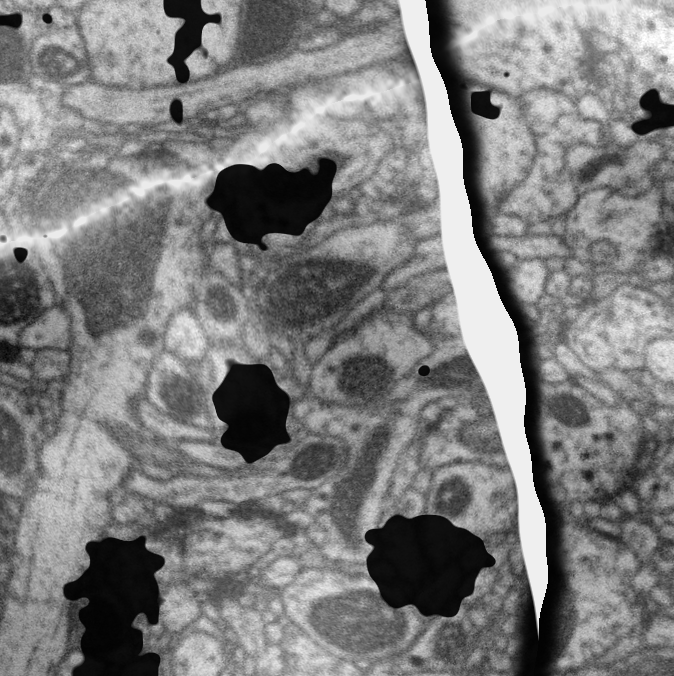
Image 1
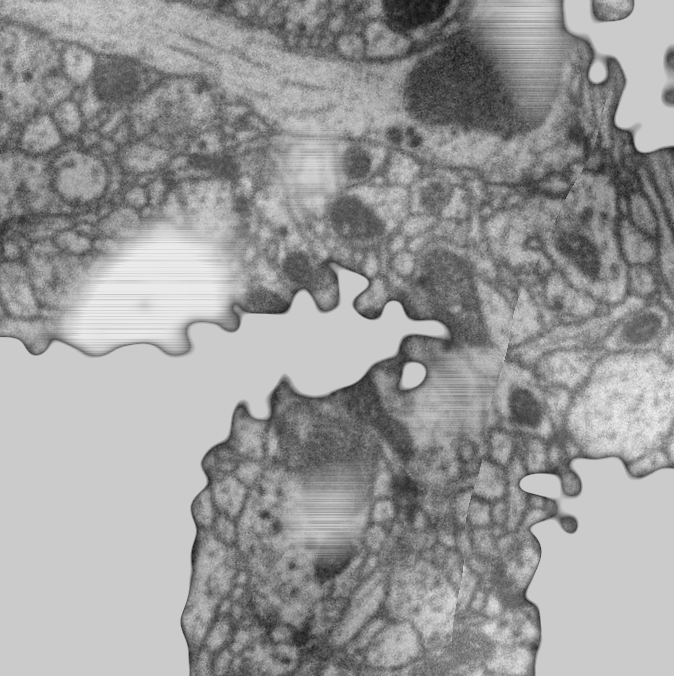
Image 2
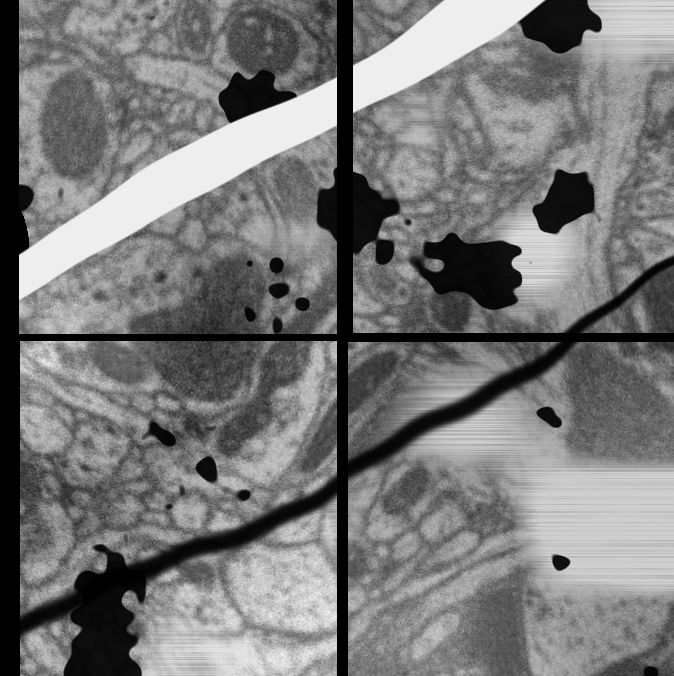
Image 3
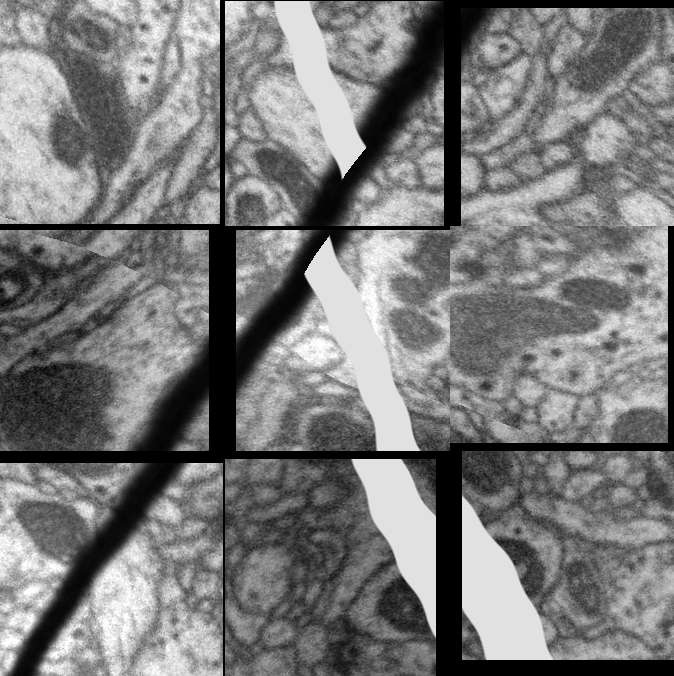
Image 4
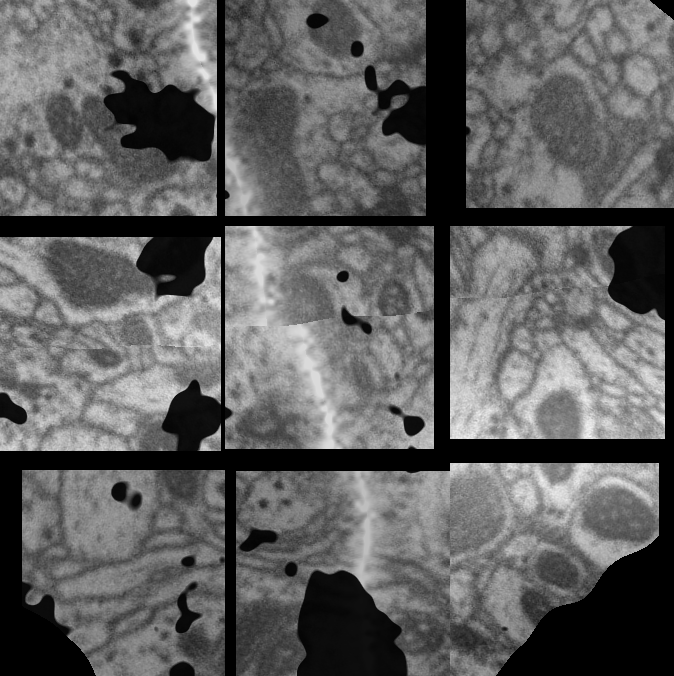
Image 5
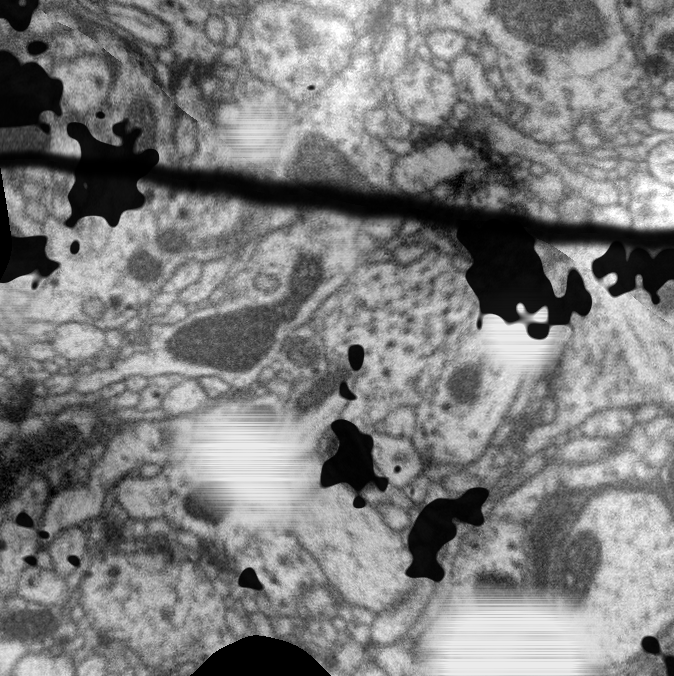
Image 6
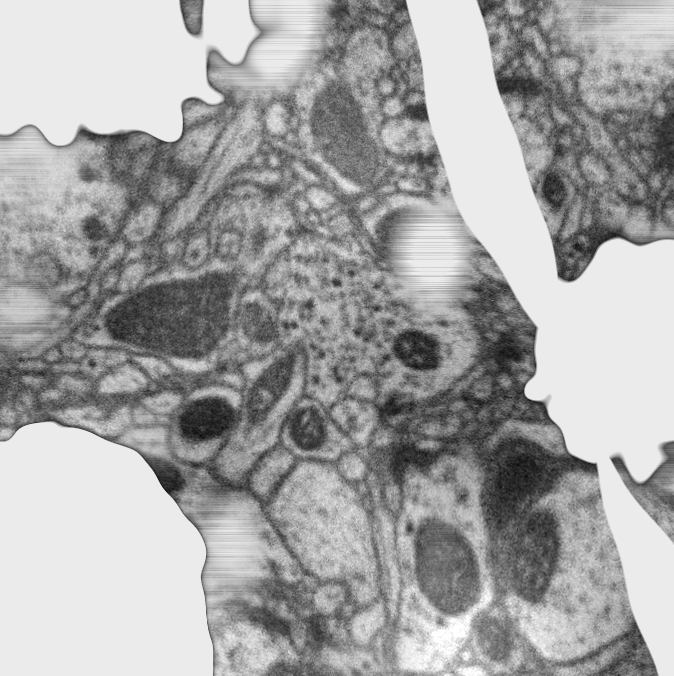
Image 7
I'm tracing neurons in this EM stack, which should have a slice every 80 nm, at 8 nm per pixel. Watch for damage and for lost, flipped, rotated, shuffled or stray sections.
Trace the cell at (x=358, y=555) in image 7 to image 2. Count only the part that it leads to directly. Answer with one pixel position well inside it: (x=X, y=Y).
(x=630, y=405)

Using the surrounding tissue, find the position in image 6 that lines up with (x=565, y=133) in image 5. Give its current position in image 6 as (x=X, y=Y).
(x=546, y=15)

